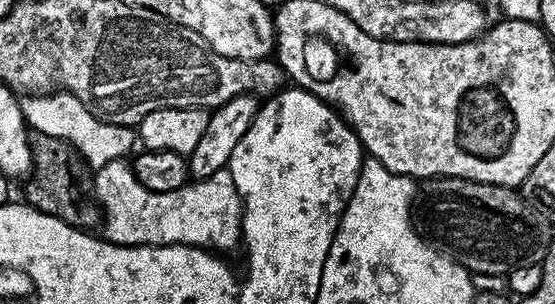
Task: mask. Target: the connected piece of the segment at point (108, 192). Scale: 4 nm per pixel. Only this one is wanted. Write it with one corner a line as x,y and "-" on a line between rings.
126,159
101,166
93,176
93,191
101,209
102,239
110,244
187,244
227,254
243,238
243,199
227,168
204,180
168,192
145,190

